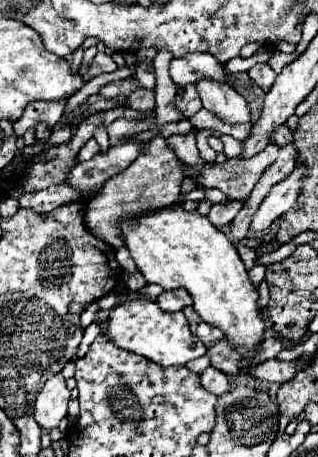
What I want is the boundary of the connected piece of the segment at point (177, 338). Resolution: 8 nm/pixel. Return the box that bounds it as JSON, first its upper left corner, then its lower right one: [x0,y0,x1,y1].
[105,299,207,367]

